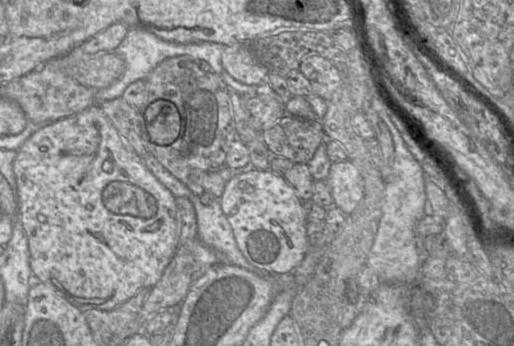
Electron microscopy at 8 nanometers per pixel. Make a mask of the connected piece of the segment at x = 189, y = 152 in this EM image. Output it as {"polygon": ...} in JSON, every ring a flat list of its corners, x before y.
{"polygon":[[188,55,170,57,159,63,147,76,145,79,147,84,147,98,145,103,150,104,160,99,174,103,181,116,181,132,179,137,171,144,157,144,151,139,142,116,142,140,148,152,168,172,185,184,192,193,199,196,204,192,204,189,191,182,191,170,213,171,224,167,226,154,231,143,237,139,237,132,233,119,230,96,227,91,229,86,223,81,220,74,201,70,197,60,201,59,195,59]]}

